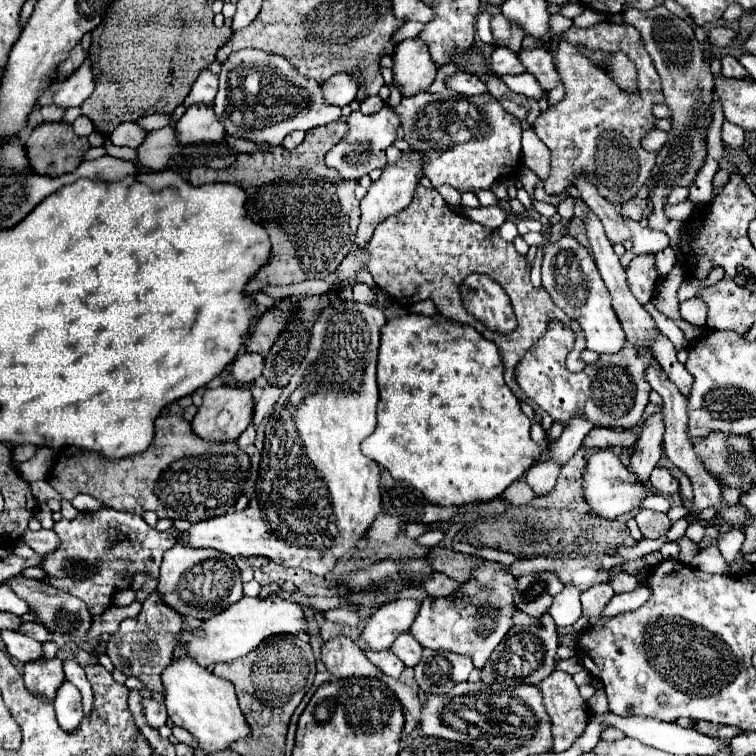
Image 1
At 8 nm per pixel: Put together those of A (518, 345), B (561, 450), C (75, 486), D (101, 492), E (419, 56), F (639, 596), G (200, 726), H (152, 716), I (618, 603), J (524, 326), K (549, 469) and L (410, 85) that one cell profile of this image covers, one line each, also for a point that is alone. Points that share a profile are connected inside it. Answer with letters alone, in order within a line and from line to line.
A J
B
C D
E L
F I
G
H
K

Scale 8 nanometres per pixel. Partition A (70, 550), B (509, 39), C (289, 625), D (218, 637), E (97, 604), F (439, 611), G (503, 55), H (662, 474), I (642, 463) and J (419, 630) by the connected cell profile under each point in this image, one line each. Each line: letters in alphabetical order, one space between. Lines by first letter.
A E
B
C D
F J
G
H
I

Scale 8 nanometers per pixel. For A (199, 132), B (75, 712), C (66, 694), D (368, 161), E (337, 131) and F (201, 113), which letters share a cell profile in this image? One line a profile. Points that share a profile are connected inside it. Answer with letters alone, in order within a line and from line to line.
A F
B C
D
E

